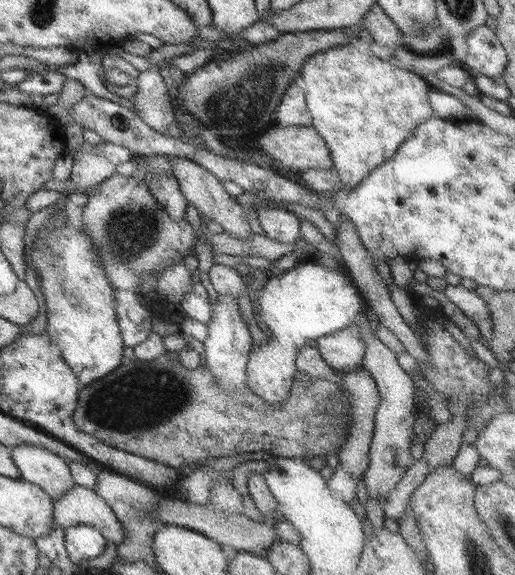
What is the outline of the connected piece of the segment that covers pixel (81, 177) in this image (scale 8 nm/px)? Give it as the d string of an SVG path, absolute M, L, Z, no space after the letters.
M102 145L92 146L90 153L73 154L70 182L74 191L85 192L86 188L104 183L116 173L116 167L102 155Z

